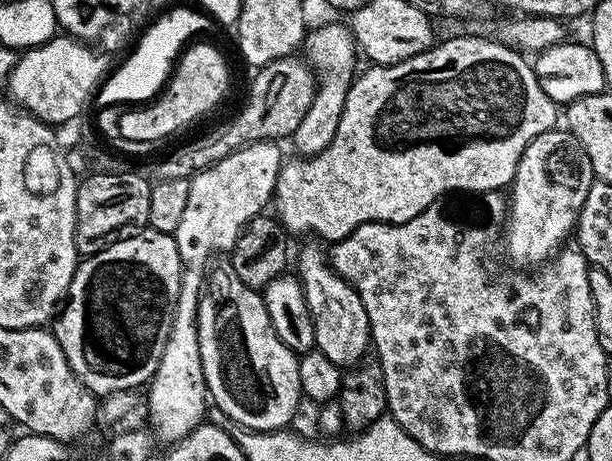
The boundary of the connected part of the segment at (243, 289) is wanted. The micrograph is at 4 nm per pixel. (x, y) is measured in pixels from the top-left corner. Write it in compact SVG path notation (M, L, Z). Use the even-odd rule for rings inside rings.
M231 264L215 266L213 265L207 271L204 293L200 295L200 307L196 317L196 323L198 324L198 352L202 356L202 372L204 373L204 383L208 386L208 398L211 401L216 401L213 402L215 409L226 412L226 416L231 416L232 419L238 420L238 424L242 424L247 430L282 430L291 427L293 425L291 423L292 417L295 416L300 402L302 403L300 381L298 380L299 357L290 348L286 348L286 344L282 344L278 332L274 332L274 324L270 324L270 312L266 312L263 293L259 290L252 290L246 284L242 284L242 280L238 280L238 272L234 272Z

